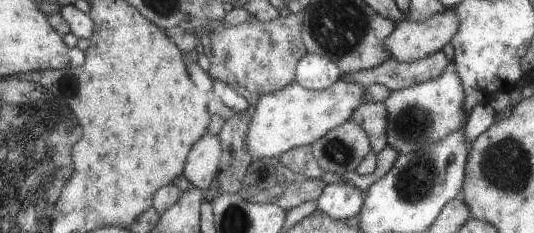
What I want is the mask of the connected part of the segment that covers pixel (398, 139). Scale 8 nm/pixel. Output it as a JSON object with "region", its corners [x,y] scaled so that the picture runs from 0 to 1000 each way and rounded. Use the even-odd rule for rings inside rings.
{"region":[[[848,253],[841,262],[822,330],[757,382],[732,386],[732,408],[717,433],[721,468],[727,468],[727,627],[736,631],[736,644],[743,648],[747,665],[777,657],[777,648],[788,648],[792,631],[800,631],[815,605],[826,605],[830,588],[841,588],[841,571],[848,571],[848,562],[867,554],[875,528],[875,502],[878,502],[867,433],[871,433],[871,373],[863,356],[863,330],[856,322]]]}

